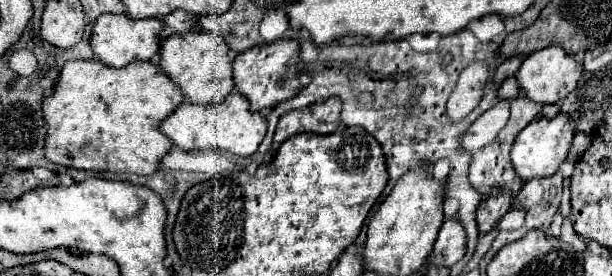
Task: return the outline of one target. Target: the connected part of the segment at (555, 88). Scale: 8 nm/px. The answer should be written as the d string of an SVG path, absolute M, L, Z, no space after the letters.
M545 47L541 51L531 53L519 67L519 71L515 73L515 79L519 83L519 89L525 93L525 97L529 97L531 101L537 103L557 103L563 101L577 85L579 77L583 73L581 61L573 55L567 55L563 49L559 47Z

